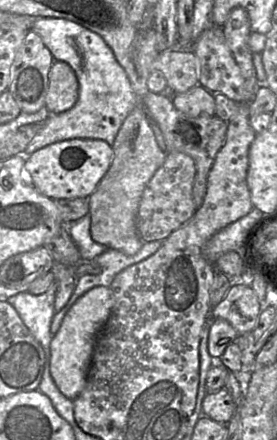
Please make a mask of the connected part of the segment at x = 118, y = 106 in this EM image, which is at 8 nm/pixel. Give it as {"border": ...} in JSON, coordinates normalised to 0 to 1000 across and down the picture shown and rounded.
{"border":[[[137,39],[116,70],[144,80],[199,139],[227,139],[264,157],[285,189],[285,223],[256,248],[173,261],[90,348],[112,352],[199,323],[271,314],[357,316],[404,332],[451,270],[480,248],[513,239],[404,111],[350,75],[227,41]]]}

